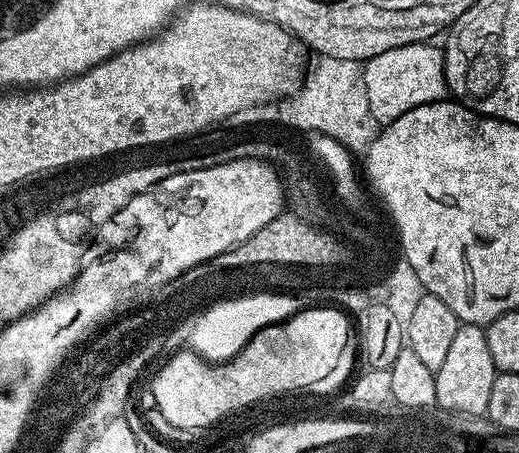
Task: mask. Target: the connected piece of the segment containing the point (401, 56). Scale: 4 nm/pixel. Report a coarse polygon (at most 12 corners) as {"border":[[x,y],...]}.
{"border":[[431,42],[364,63],[370,113],[389,125],[448,97]]}

